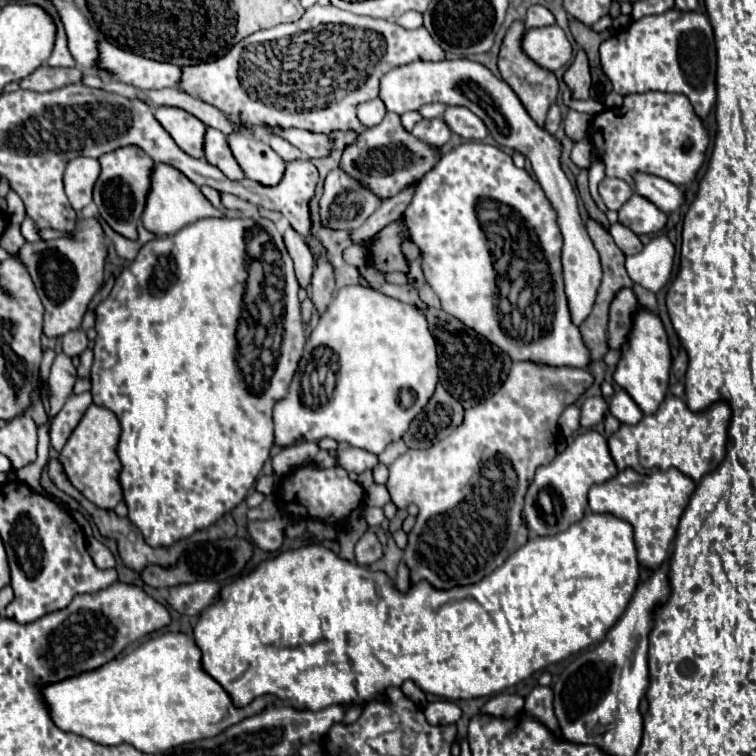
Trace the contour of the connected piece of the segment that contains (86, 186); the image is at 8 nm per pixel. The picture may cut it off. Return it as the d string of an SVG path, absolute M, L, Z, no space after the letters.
M76 157L66 165L64 191L74 211L80 211L92 201L92 187L100 175L100 163L90 157Z

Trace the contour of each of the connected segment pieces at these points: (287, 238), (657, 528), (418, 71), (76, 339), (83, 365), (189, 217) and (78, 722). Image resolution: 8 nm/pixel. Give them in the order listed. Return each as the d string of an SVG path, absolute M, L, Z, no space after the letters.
M288 227L288 229L284 231L284 243L286 243L286 249L288 249L292 261L294 261L294 269L296 269L298 283L300 283L302 287L308 287L308 285L310 285L310 279L312 279L312 271L314 271L314 267L316 267L308 243L306 243L304 237L302 237L298 231L294 231L292 227Z
M624 469L610 481L602 485L592 485L588 493L588 503L590 509L596 513L612 513L618 519L628 521L634 527L634 541L638 547L640 563L650 569L656 569L670 555L680 517L684 515L694 489L696 483L690 477L684 477L678 469L654 471L652 475Z
M444 59L438 63L414 61L412 65L396 67L382 77L380 99L384 101L388 111L394 111L398 115L402 115L406 111L416 111L422 105L434 103L434 101L444 103L444 105L468 107L474 115L478 115L484 121L488 135L498 145L506 147L506 149L520 151L532 163L534 175L536 175L538 183L542 185L552 209L556 211L556 221L558 221L558 227L564 237L562 269L564 269L566 299L568 299L572 323L576 327L580 327L592 313L596 291L598 291L600 277L602 277L602 269L600 269L598 253L586 233L582 219L580 219L578 197L560 165L562 143L532 121L532 117L526 113L524 105L520 103L520 99L508 87L506 81L494 77L494 73L490 69L486 69L482 63L476 63L470 59L454 59L454 61Z
M80 329L68 331L68 333L62 337L62 351L64 351L68 357L80 355L86 347L88 347L88 337L86 337L86 333L80 331Z
M86 349L86 351L80 355L78 377L80 377L80 379L90 379L90 367L92 367L92 351Z
M166 163L154 165L154 169L150 173L150 191L148 191L144 213L142 213L142 223L148 231L152 231L156 235L172 235L198 219L220 217L220 215L224 215L224 213L218 211L216 207L212 207L210 201L200 193L200 189L188 177L184 177L178 169L174 169L172 165L166 165Z
M164 633L140 645L132 653L110 661L100 667L96 673L84 673L72 681L62 681L60 685L48 685L42 689L44 699L48 701L54 723L62 731L70 731L82 737L88 737L102 745L130 743L142 753L160 753L176 745L200 741L222 733L224 729L262 713L266 707L274 705L278 699L274 695L256 697L244 707L236 707L232 697L222 689L222 685L212 679L202 667L202 651L196 645L194 637L186 633Z

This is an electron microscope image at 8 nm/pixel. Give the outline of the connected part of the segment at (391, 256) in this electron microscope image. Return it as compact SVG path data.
M394 221L388 227L384 227L372 241L370 241L370 257L372 263L388 273L388 271L406 271L406 263L402 257L402 239L398 231L404 227L404 221Z

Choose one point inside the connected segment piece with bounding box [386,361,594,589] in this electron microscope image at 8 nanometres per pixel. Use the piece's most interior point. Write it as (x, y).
(470, 522)

